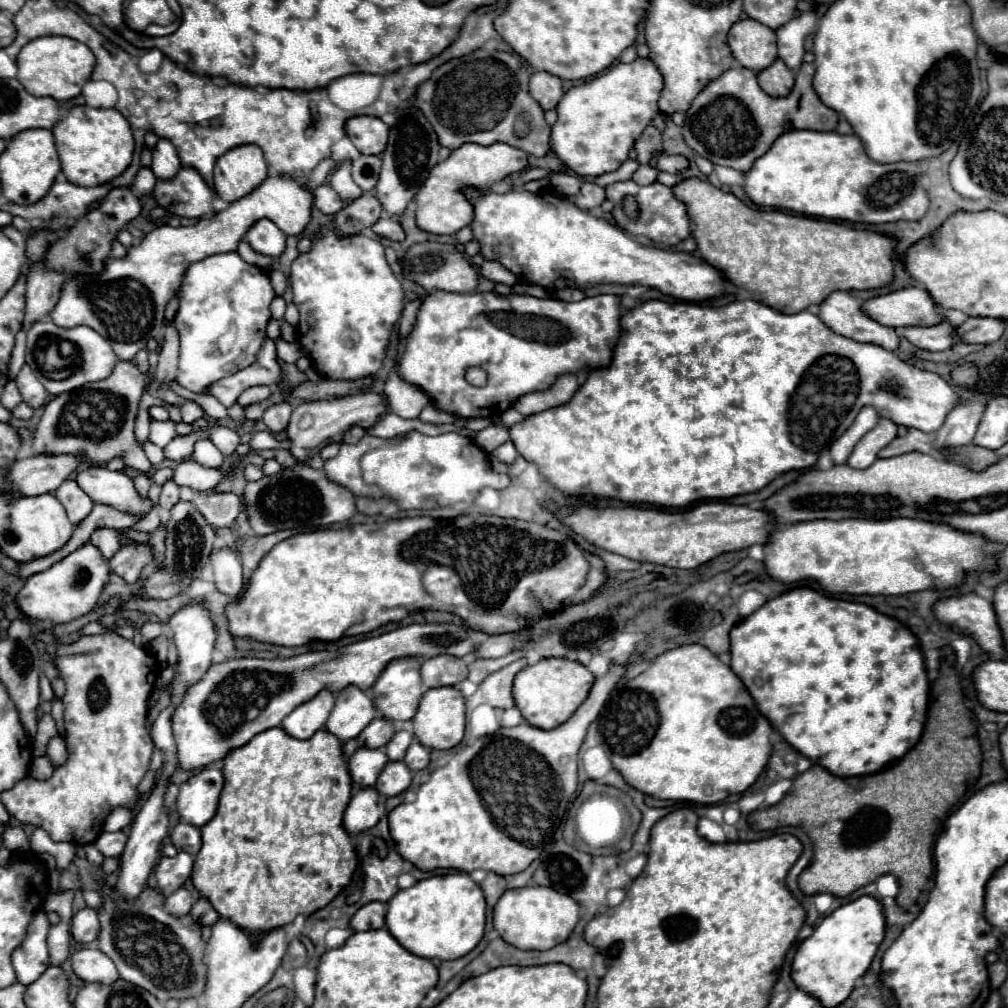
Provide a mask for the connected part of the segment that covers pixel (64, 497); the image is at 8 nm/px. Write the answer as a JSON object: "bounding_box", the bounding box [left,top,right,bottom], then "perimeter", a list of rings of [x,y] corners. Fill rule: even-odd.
{"bounding_box":[54,479,94,525],"perimeter":[[[72,479],[64,481],[56,491],[54,491],[54,497],[64,505],[66,513],[68,513],[68,519],[76,525],[80,523],[94,507],[94,501],[90,501],[90,497],[80,489],[80,485]]]}

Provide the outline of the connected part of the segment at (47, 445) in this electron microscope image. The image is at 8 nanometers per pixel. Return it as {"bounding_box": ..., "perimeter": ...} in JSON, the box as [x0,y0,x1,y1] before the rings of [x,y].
{"bounding_box":[34,361,152,473],"perimeter":[[[118,361],[110,377],[58,395],[44,407],[44,415],[34,433],[34,455],[72,455],[82,457],[82,463],[94,465],[122,457],[128,467],[148,473],[152,463],[144,457],[142,447],[134,439],[134,421],[150,381],[152,379],[140,373],[130,361]]]}

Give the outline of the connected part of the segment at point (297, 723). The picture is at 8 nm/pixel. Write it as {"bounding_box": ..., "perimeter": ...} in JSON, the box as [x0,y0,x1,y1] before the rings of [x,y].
{"bounding_box":[282,691,334,739],"perimeter":[[[330,691],[318,693],[318,697],[302,703],[290,715],[284,717],[282,729],[294,739],[310,739],[316,731],[320,731],[334,707],[334,695]]]}

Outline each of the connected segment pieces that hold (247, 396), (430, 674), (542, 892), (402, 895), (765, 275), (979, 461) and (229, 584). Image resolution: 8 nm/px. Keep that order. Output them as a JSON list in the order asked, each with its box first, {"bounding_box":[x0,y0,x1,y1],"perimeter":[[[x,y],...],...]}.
[{"bounding_box":[238,387,272,409],"perimeter":[[[250,387],[250,389],[246,389],[246,391],[238,397],[238,405],[246,409],[246,407],[250,407],[250,405],[254,405],[254,403],[266,401],[270,395],[272,395],[272,389],[270,389],[270,387]]]},{"bounding_box":[420,655,468,689],"perimeter":[[[438,655],[432,659],[426,659],[420,667],[422,683],[426,689],[434,687],[446,687],[446,685],[456,685],[458,681],[466,679],[468,667],[464,659],[450,657],[450,655]]]},{"bounding_box":[494,885,580,951],"perimeter":[[[530,885],[522,889],[508,889],[494,907],[494,927],[506,943],[518,949],[546,951],[570,937],[580,919],[578,909],[580,905],[570,895],[560,893],[552,887]]]},{"bounding_box":[386,873,486,959],"perimeter":[[[446,873],[418,881],[410,889],[400,889],[388,901],[386,927],[410,953],[426,959],[458,959],[470,953],[482,939],[486,927],[486,899],[478,883],[468,873]]]},{"bounding_box":[672,179,894,313],"perimeter":[[[684,179],[672,189],[688,205],[688,215],[696,223],[692,237],[698,243],[702,259],[720,269],[736,287],[760,293],[762,301],[780,313],[798,313],[810,305],[820,305],[834,291],[874,291],[894,281],[894,237],[870,229],[854,229],[842,222],[782,213],[778,209],[750,209],[732,193],[722,193],[700,179]]]},{"bounding_box":[938,443,1000,471],"perimeter":[[[974,443],[962,445],[962,447],[938,449],[938,459],[954,461],[954,463],[958,463],[970,471],[984,471],[984,469],[988,469],[1000,461],[996,451],[986,449],[986,447],[978,447]]]},{"bounding_box":[210,549,242,597],"perimeter":[[[220,549],[210,555],[220,593],[238,597],[242,593],[242,563],[232,549]]]}]

